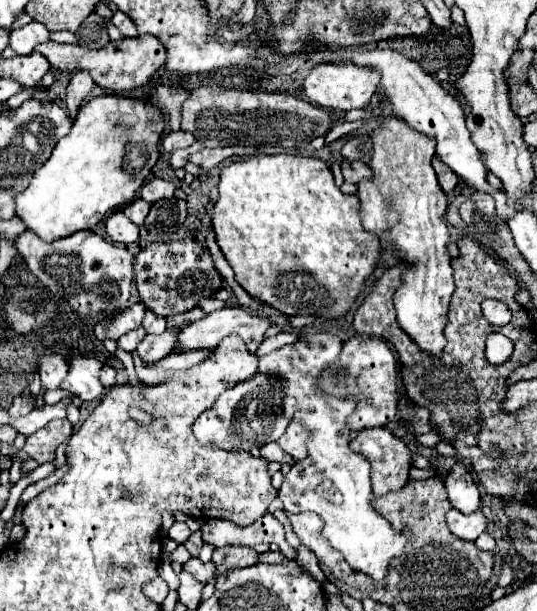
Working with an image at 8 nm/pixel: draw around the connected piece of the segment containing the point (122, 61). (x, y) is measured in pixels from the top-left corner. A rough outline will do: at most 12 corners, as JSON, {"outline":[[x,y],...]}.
{"outline":[[152,35],[102,49],[46,41],[36,47],[64,73],[90,71],[96,85],[126,93],[166,59]]}

